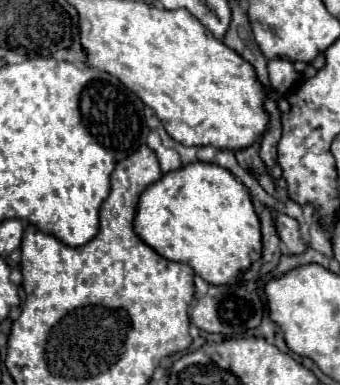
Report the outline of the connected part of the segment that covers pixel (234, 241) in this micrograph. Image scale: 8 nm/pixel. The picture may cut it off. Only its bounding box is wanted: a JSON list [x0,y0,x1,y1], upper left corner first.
[134,161,262,285]

